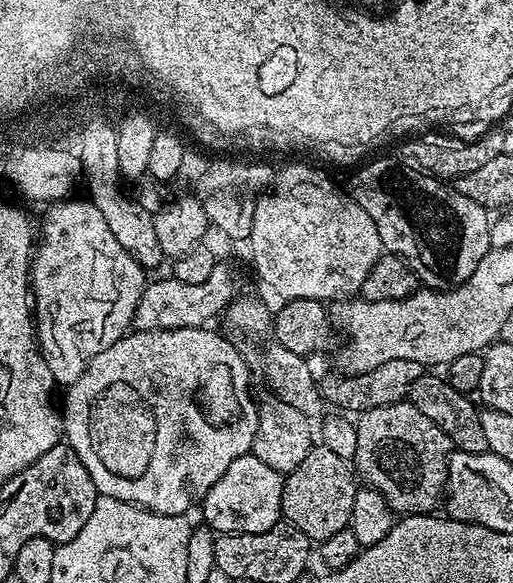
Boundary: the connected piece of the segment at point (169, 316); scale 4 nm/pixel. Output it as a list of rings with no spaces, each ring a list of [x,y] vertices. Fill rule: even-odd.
[[[217,262],[213,266],[213,274],[205,278],[205,282],[197,282],[189,286],[185,282],[168,278],[155,280],[144,287],[141,302],[137,302],[133,328],[136,332],[160,332],[161,330],[177,330],[178,328],[204,327],[215,315],[226,313],[236,299],[235,272],[229,265]]]

